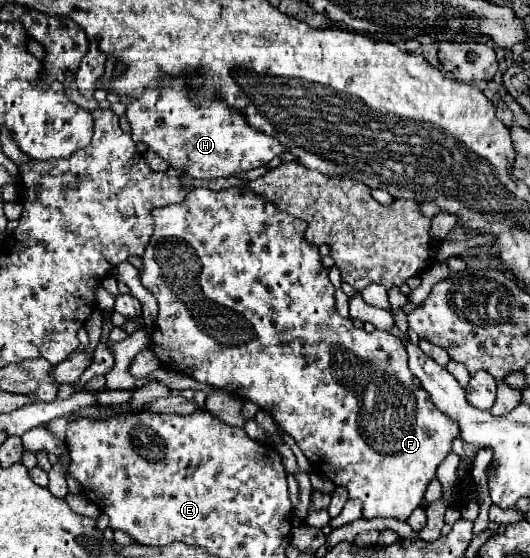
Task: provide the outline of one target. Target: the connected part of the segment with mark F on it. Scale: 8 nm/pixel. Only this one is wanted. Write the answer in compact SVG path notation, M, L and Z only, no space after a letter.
M230 187L224 191L194 189L186 195L182 203L156 207L152 211L152 221L154 221L154 231L142 255L144 269L140 281L158 301L158 319L156 319L156 331L152 333L150 349L160 359L162 367L184 373L216 389L224 389L268 411L278 423L278 427L296 441L296 445L308 457L312 469L320 469L316 473L328 477L334 485L346 487L350 499L362 501L364 519L392 517L398 521L406 521L412 515L412 511L422 503L426 487L434 479L438 465L450 453L452 441L460 437L460 431L458 425L448 415L444 415L434 407L430 395L426 395L422 387L414 385L414 377L406 363L408 355L400 337L394 337L392 333L386 331L366 333L364 329L354 327L352 319L344 319L338 315L334 307L334 285L328 279L328 269L320 261L322 257L318 255L318 247L314 247L304 239L306 221L278 211L274 203L268 203L250 191L242 191L240 187Z

